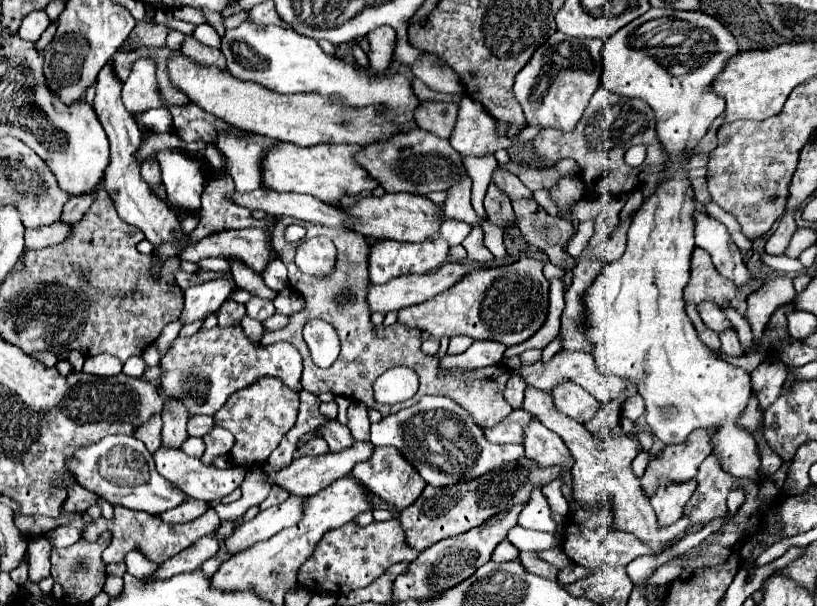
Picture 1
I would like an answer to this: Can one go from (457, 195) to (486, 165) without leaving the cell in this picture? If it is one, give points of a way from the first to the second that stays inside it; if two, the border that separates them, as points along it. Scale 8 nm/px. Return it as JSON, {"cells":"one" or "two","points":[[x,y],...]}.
{"cells":"two","points":[[464,174],[467,174],[469,176],[469,179],[471,180],[471,205],[472,208],[476,211],[476,214],[478,215],[479,222]]}

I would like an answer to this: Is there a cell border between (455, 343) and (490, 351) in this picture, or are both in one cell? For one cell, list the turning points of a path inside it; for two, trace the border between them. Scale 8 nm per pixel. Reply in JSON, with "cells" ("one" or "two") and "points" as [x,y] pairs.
{"cells":"two","points":[[448,354],[462,354],[462,352],[466,352],[466,350],[468,350],[468,348],[470,348],[470,346],[475,341]]}

